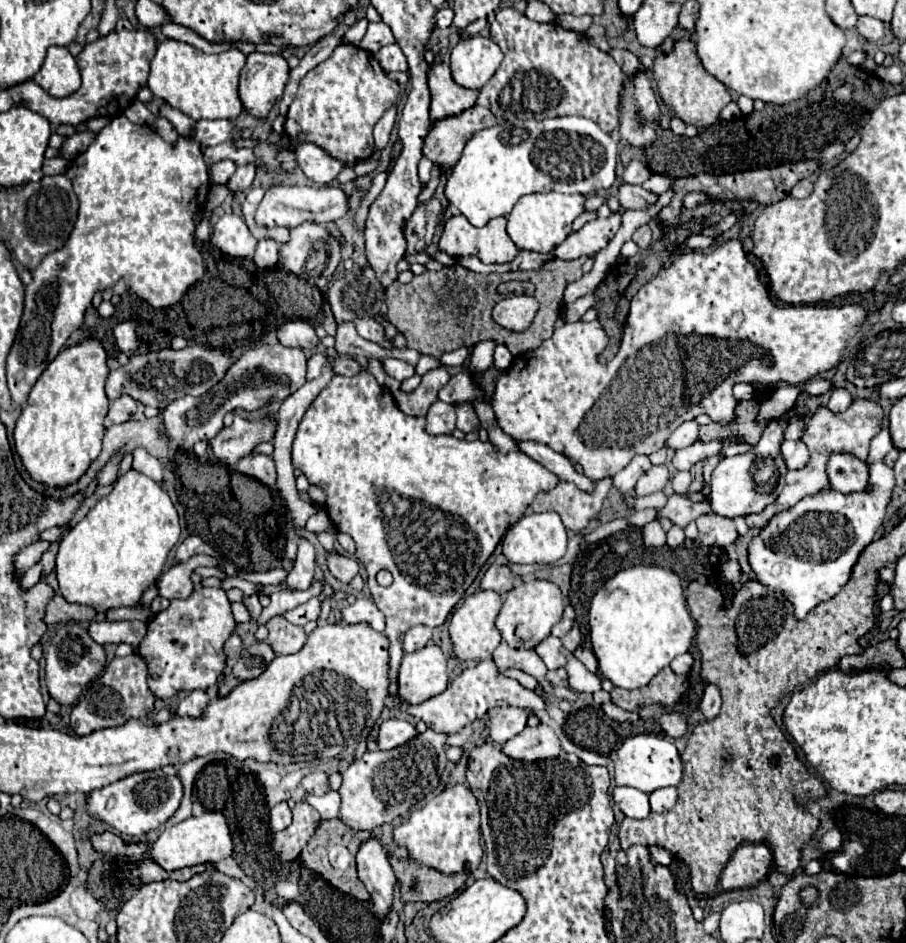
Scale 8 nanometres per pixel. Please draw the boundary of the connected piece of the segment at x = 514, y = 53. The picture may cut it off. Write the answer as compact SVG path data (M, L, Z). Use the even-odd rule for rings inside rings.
M502 8L496 14L496 20L490 24L490 38L502 48L504 60L496 74L490 78L490 82L480 90L478 104L492 110L496 118L504 120L544 120L554 116L584 116L594 120L604 132L614 132L618 126L618 92L624 82L624 72L620 66L612 60L610 54L598 50L592 46L586 38L586 34L564 30L560 24L540 24L530 20L528 16L516 12L514 8Z

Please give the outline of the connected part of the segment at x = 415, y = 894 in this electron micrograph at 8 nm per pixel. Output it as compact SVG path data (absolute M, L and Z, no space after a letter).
M390 858L390 862L400 880L400 890L402 890L404 902L410 902L410 900L436 902L436 900L448 898L454 892L458 892L468 878L468 874L446 876L446 874L440 874L438 870L428 870L426 866L422 868L420 864L416 864L412 860Z

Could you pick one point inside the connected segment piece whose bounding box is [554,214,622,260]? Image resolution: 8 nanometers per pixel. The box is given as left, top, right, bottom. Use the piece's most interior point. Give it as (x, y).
(594, 235)

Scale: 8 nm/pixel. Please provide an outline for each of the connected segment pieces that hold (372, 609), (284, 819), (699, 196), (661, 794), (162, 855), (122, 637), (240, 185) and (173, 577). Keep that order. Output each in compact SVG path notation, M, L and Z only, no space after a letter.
M364 596L356 598L354 604L342 610L342 620L348 624L366 622L376 632L384 632L384 614L376 608L376 604L370 598L364 598Z
M286 802L276 804L270 810L270 828L272 830L284 830L290 826L290 822L292 822L292 814L290 814L290 808Z
M688 192L686 196L684 196L684 208L698 208L700 204L708 204L710 202L710 196L708 194L704 194L704 192Z
M670 786L670 788L664 788L664 790L654 790L650 794L652 812L666 812L666 810L670 810L676 804L676 794L678 794L676 786Z
M204 812L202 816L192 816L188 820L182 820L170 828L166 828L156 842L150 846L150 856L156 864L160 864L166 872L174 872L186 866L196 864L218 864L220 860L232 856L234 844L228 832L228 824L220 812Z
M94 620L90 624L88 632L90 632L92 640L98 644L126 642L126 644L138 648L146 636L146 628L148 628L146 622L138 622L138 620L134 620L134 622L126 622L126 620L124 622L108 622L108 620L96 622Z
M244 164L244 166L240 166L240 168L234 172L234 176L232 176L230 182L228 182L228 188L230 188L233 193L245 192L252 185L255 175L256 167L254 164Z
M194 555L184 564L176 564L158 578L158 596L162 598L186 598L192 592L190 574L198 566L214 566L214 559L208 555Z

